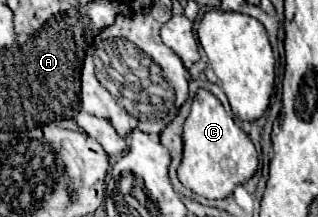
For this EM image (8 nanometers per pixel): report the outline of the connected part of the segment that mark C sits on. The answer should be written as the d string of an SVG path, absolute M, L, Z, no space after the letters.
M200 88L192 100L190 114L182 126L182 162L178 180L204 198L226 198L238 184L244 184L258 168L258 154L242 128L224 110L222 102L208 90Z

